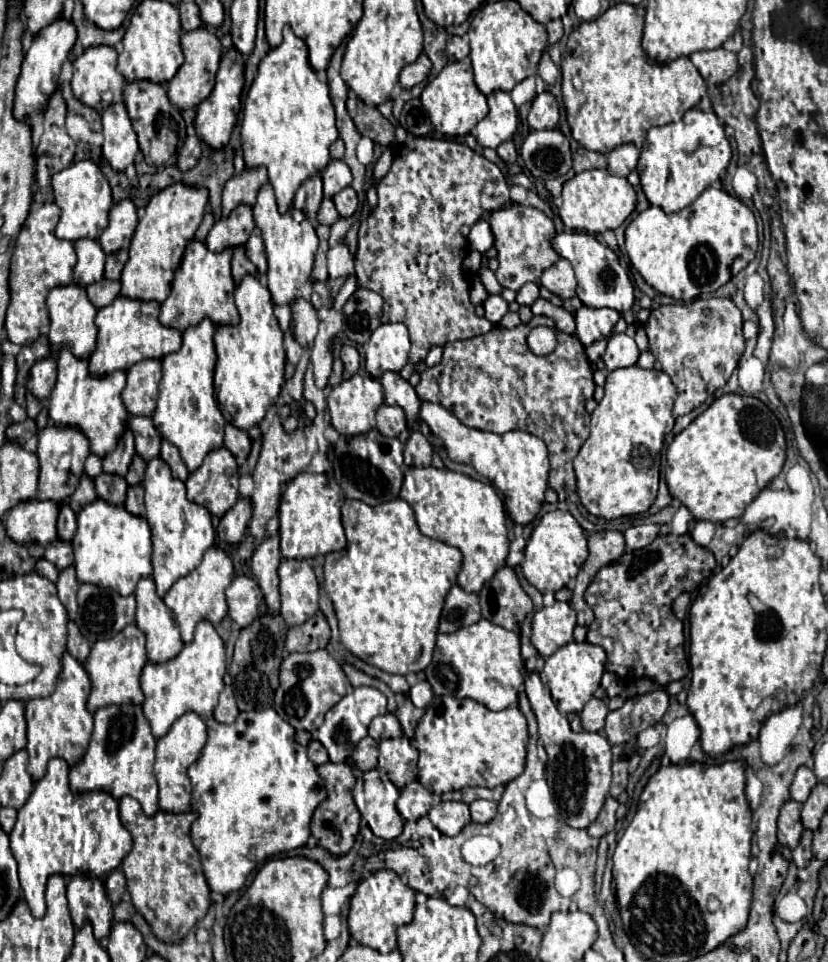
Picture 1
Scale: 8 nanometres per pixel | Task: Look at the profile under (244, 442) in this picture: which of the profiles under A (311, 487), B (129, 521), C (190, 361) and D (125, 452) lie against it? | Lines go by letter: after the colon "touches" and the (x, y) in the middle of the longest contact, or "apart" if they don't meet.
A: apart
B: apart
C: touches (223, 434)
D: apart

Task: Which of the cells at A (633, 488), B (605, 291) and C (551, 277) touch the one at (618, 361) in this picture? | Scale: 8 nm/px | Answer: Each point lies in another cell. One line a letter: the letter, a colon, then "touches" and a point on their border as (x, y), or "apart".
A: touches (622, 367)
B: apart
C: apart

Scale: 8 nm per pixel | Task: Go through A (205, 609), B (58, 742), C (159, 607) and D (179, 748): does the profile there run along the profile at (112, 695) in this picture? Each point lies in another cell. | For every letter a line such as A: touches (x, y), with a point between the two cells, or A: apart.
A: apart
B: touches (90, 689)
C: touches (145, 640)
D: apart

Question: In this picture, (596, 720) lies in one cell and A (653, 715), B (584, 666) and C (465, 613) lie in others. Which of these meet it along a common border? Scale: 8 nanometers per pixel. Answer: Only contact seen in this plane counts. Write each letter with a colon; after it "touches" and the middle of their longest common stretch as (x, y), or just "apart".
A: touches (604, 721)
B: touches (584, 704)
C: apart

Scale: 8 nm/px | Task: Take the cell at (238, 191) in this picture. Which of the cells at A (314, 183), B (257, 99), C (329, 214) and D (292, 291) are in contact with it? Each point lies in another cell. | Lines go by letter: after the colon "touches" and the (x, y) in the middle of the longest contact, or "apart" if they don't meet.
A: apart
B: touches (258, 167)
C: apart
D: touches (257, 194)

